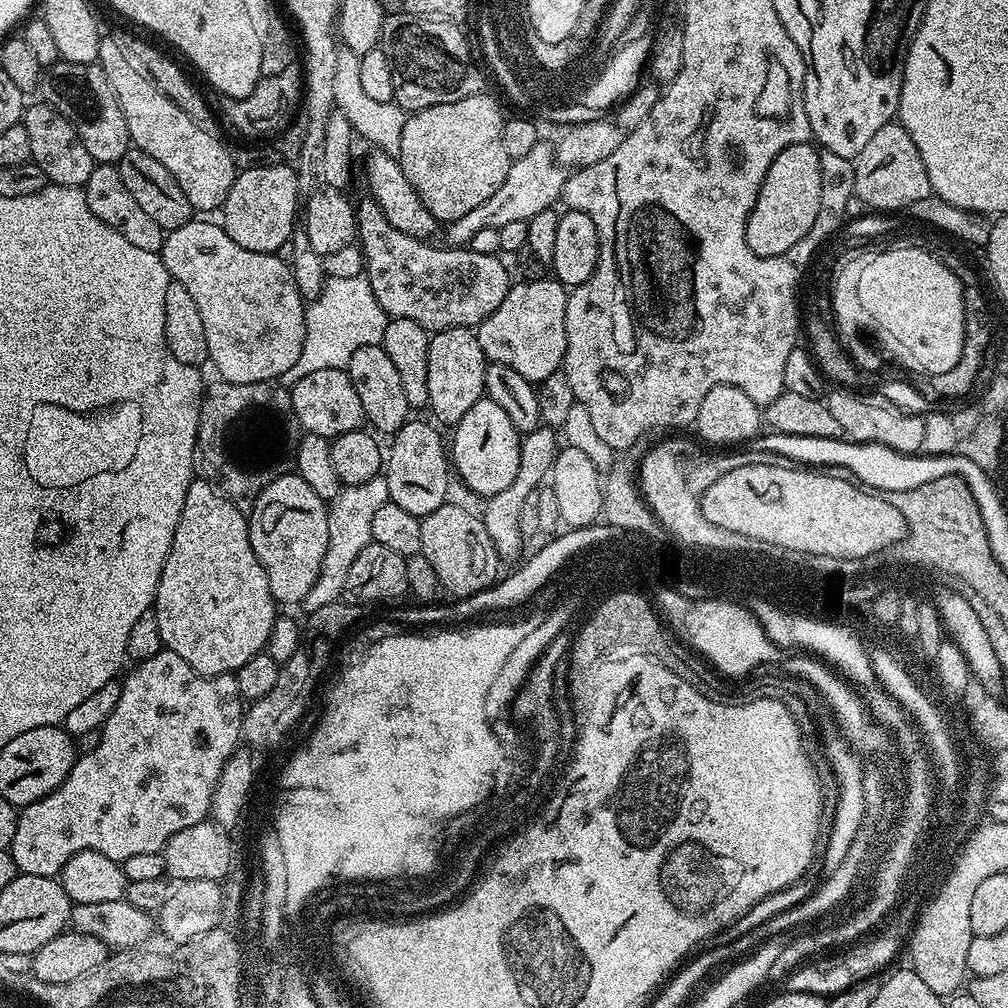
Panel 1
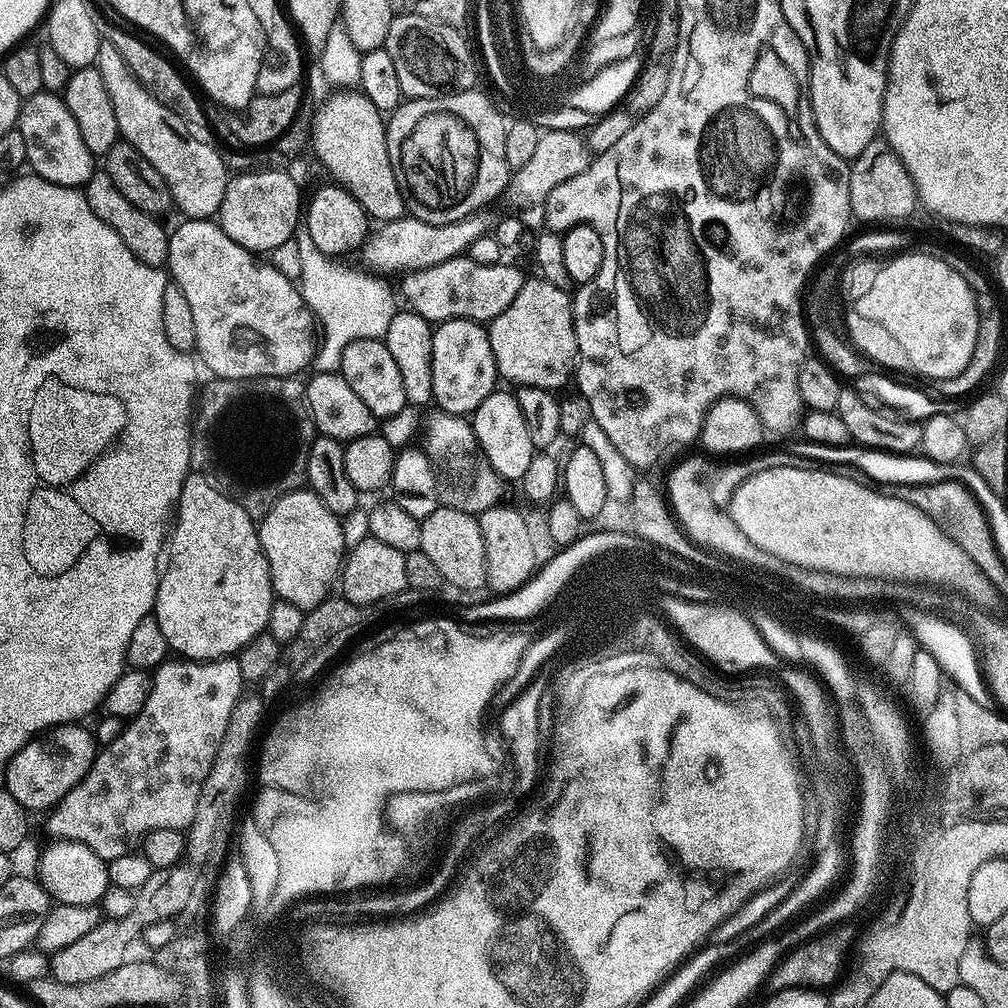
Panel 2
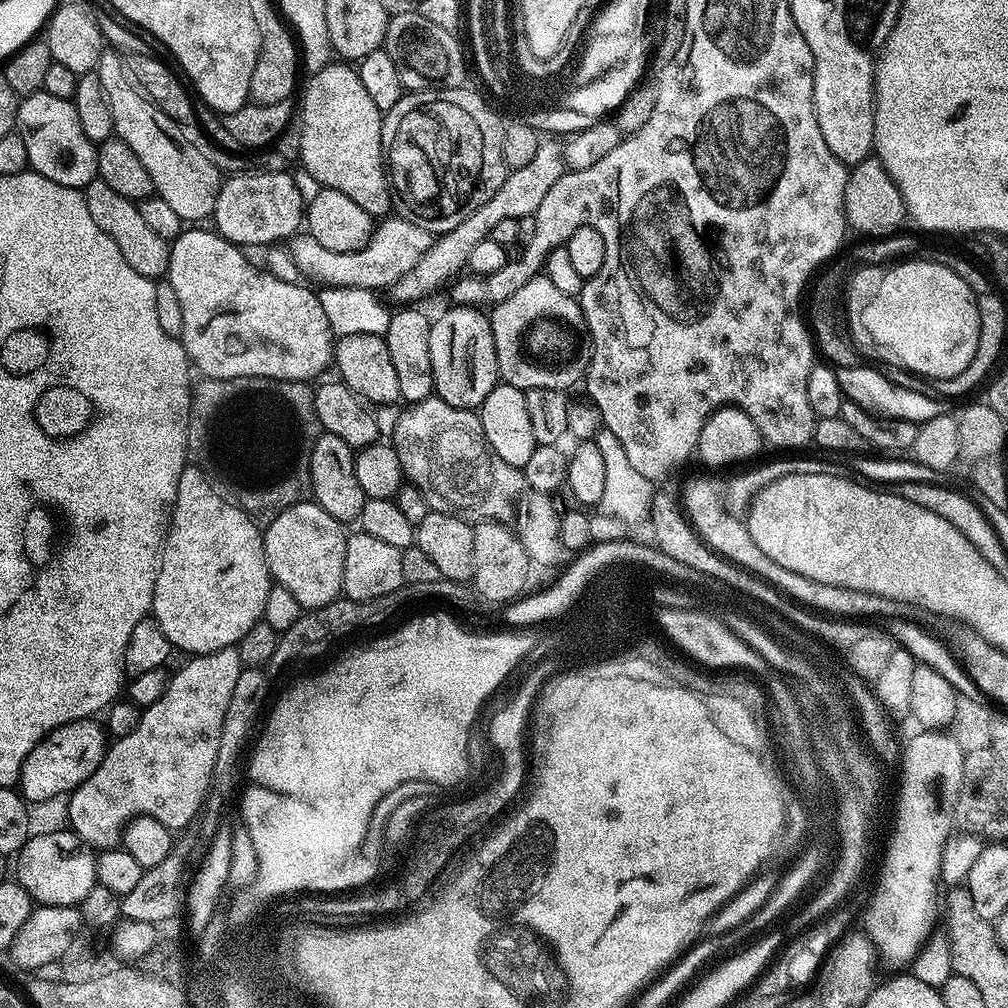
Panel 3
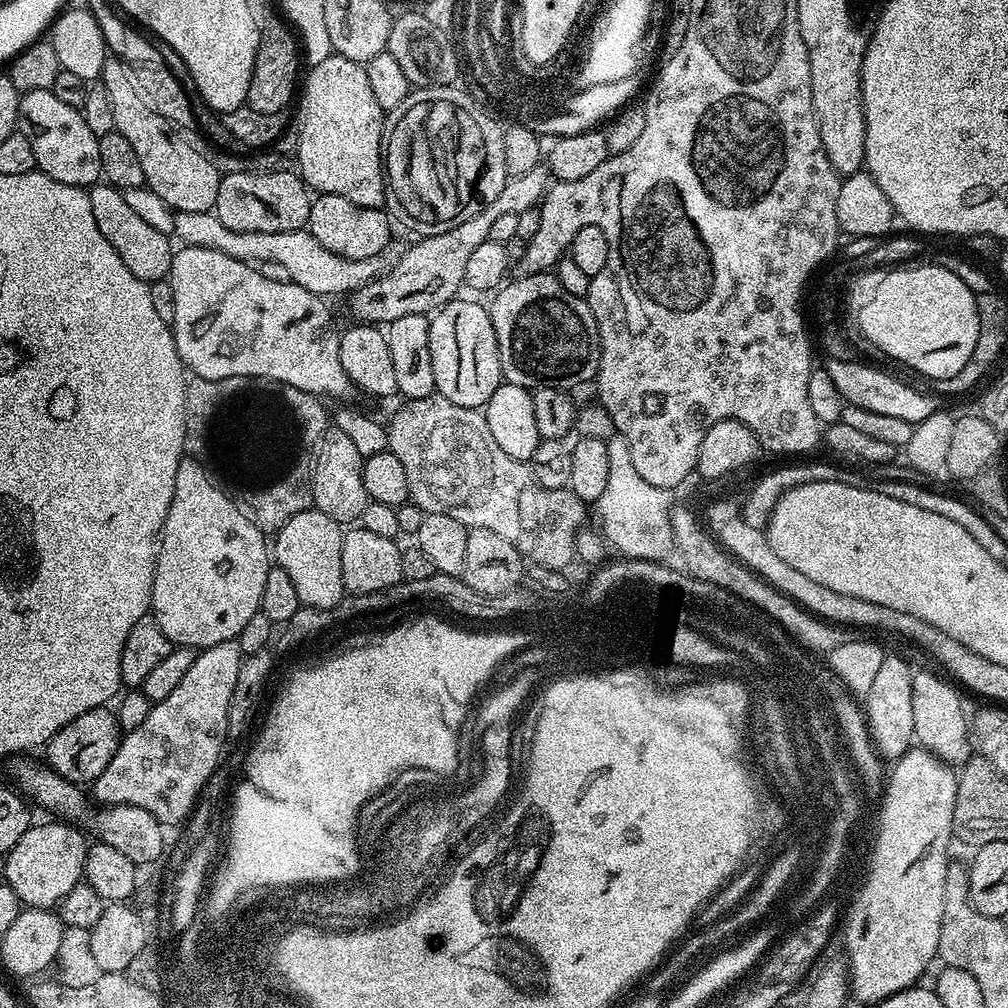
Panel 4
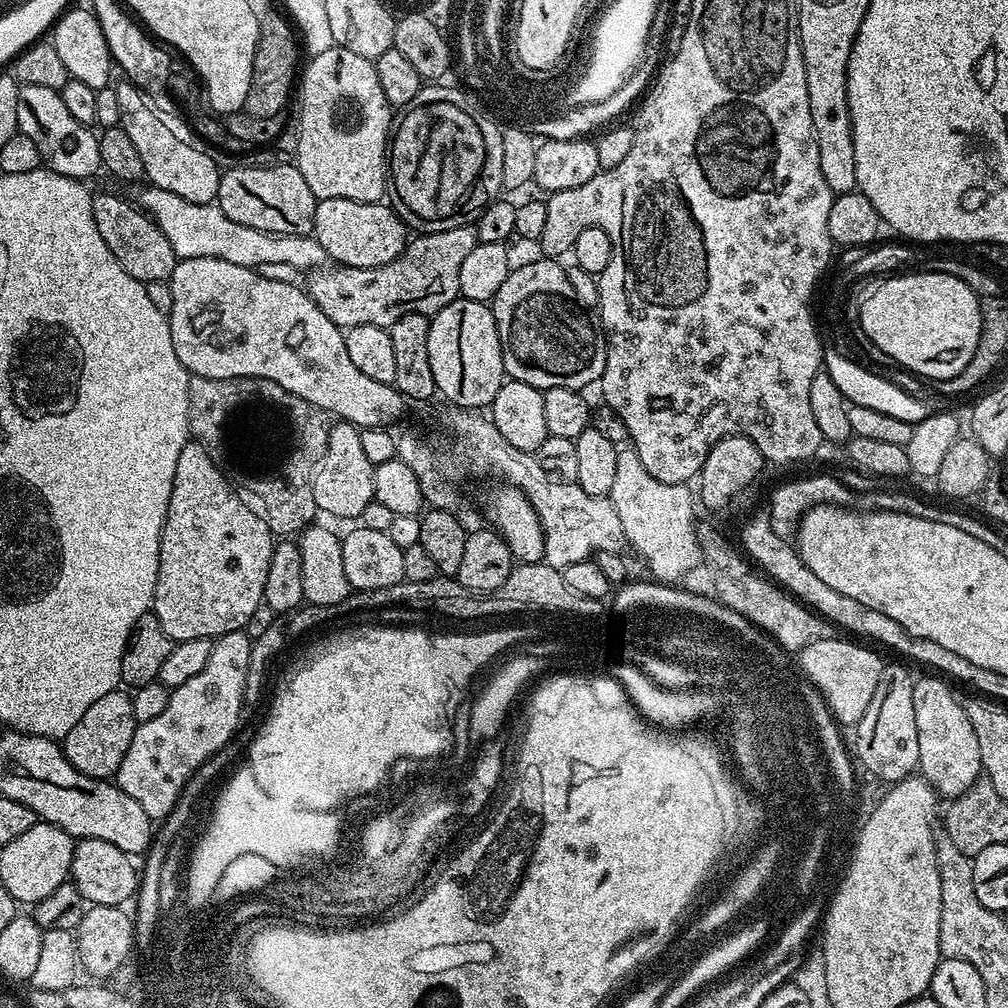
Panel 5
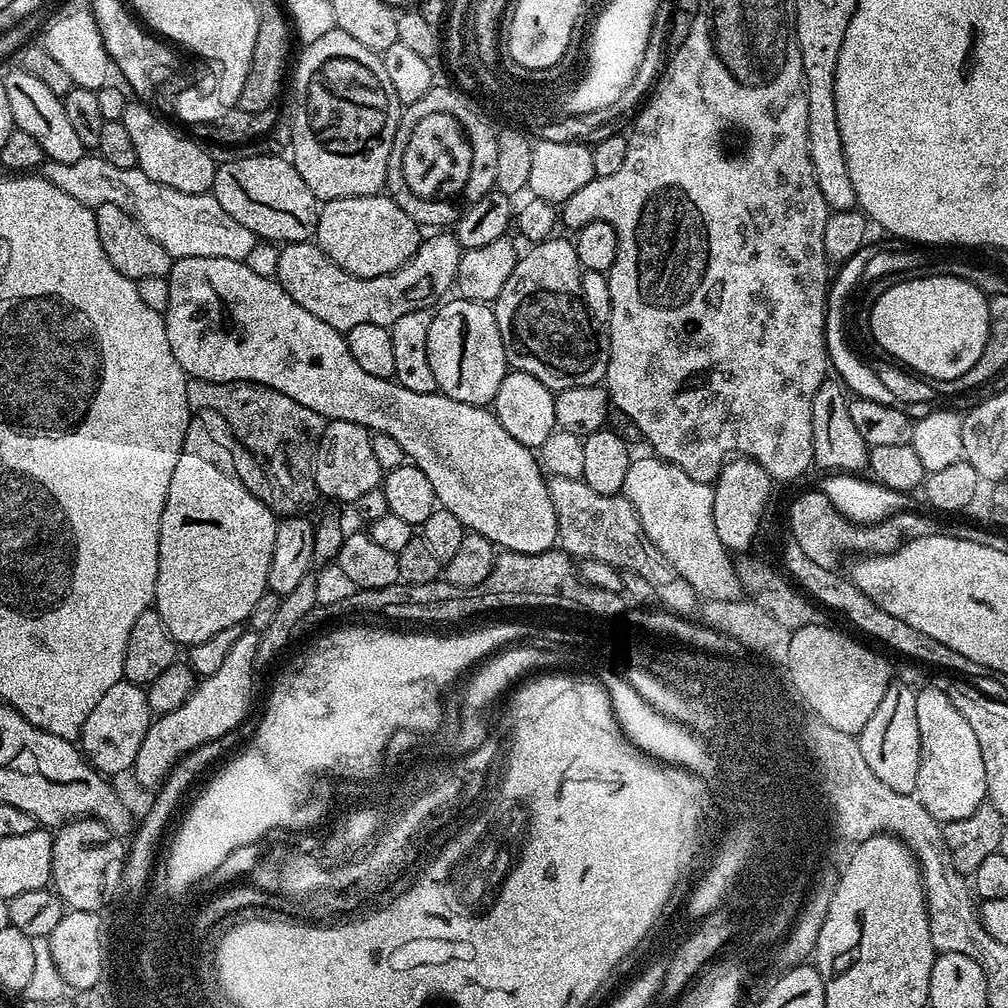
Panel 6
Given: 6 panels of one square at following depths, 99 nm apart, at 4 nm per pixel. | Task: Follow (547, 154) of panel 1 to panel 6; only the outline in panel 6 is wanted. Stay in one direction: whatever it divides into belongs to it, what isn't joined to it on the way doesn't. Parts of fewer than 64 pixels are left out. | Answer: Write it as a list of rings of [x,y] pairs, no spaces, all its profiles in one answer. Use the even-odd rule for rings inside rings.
[[[85,154],[78,162],[58,162],[45,159],[38,169],[39,175],[49,180],[58,190],[66,190],[78,202],[87,208],[95,209],[103,204],[119,206],[126,210],[162,250],[166,250],[174,258],[230,258],[245,261],[247,255],[254,250],[258,238],[242,222],[234,222],[222,206],[218,206],[215,196],[211,194],[186,194],[174,190],[170,186],[162,186],[154,182],[142,169],[110,166],[99,154]]]

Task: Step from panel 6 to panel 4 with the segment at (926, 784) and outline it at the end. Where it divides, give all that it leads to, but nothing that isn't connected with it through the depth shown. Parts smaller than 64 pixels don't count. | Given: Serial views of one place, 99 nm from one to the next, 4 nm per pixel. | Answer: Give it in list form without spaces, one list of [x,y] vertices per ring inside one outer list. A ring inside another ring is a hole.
[[[920,670],[912,673],[915,739],[919,747],[926,749],[927,752],[933,752],[945,764],[960,766],[970,756],[968,753],[970,720],[967,715],[964,717],[964,704],[960,701],[959,694],[956,693],[957,685],[949,682],[943,675],[940,676],[935,676],[932,672],[920,672]]]

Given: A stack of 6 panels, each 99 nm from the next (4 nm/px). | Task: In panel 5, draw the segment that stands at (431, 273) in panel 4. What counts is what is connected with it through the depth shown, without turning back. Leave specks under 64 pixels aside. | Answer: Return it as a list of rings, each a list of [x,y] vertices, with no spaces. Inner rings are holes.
[[[456,226],[428,230],[417,240],[416,237],[409,239],[401,256],[377,268],[321,266],[307,269],[302,276],[303,287],[318,310],[342,330],[363,324],[391,329],[402,314],[415,312],[431,317],[460,296],[458,273],[462,271],[466,254],[470,254],[478,242],[475,227],[452,227]]]

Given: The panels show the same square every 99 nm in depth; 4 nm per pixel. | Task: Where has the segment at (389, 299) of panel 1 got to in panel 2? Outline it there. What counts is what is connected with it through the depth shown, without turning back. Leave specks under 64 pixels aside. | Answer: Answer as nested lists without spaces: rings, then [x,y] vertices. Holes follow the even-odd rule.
[[[466,254],[455,256],[446,262],[438,262],[429,268],[414,268],[403,273],[400,280],[399,295],[411,311],[417,312],[433,325],[442,324],[446,320],[475,320],[490,322],[518,294],[524,285],[525,277],[515,263],[479,264]]]

